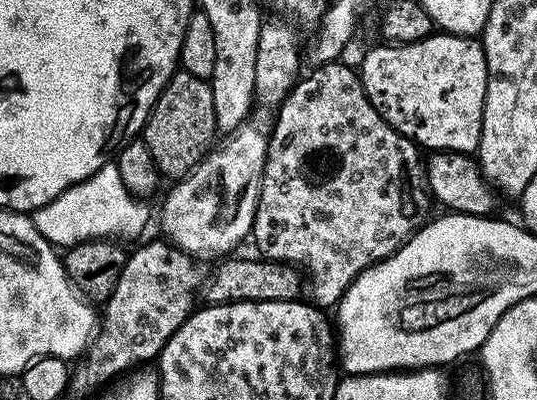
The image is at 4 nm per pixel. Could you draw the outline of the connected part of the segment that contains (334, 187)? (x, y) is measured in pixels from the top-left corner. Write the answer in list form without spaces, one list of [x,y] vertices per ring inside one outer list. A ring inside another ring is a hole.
[[[331,63],[311,68],[311,73],[301,78],[298,84],[291,89],[282,104],[277,106],[278,122],[274,125],[274,133],[269,138],[266,147],[266,166],[262,176],[262,190],[258,192],[258,210],[254,216],[254,228],[252,230],[252,241],[258,244],[258,249],[263,258],[268,261],[281,261],[283,263],[297,263],[299,266],[307,265],[314,272],[314,278],[309,278],[308,293],[313,304],[319,307],[337,306],[346,293],[347,287],[353,283],[360,273],[370,269],[393,253],[410,240],[412,234],[421,229],[431,216],[430,205],[432,198],[430,188],[426,185],[426,167],[423,154],[419,146],[409,141],[402,133],[397,133],[392,126],[383,119],[372,107],[368,95],[362,86],[362,78],[357,72],[354,73],[343,63]]]

